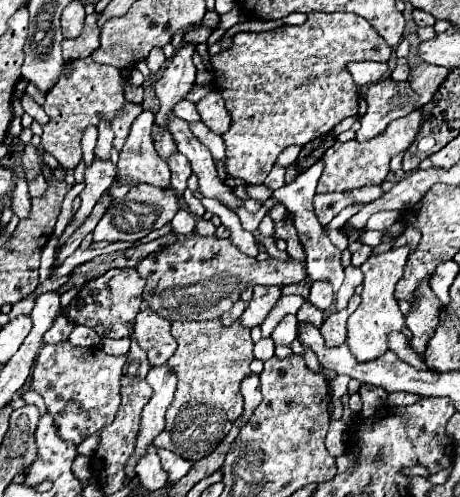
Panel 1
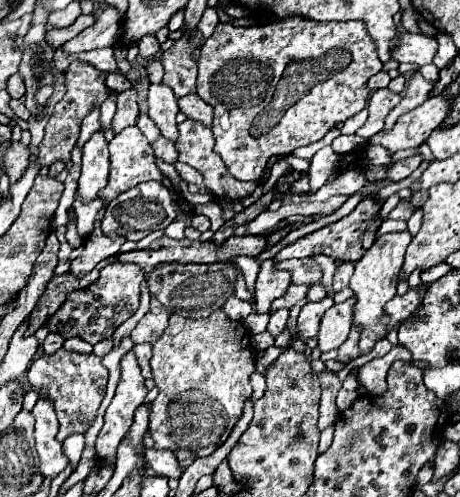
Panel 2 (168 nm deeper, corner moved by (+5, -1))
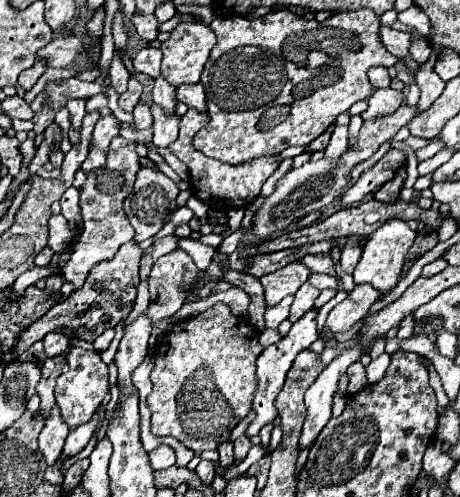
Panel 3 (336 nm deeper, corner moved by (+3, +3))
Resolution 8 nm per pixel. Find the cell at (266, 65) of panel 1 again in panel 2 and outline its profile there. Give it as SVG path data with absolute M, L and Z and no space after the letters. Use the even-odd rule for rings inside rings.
M291 16L291 18L285 18L285 20L275 20L271 24L249 26L249 28L233 26L229 22L225 22L225 24L219 22L215 32L205 40L197 64L199 64L197 94L209 106L213 106L213 110L215 110L215 118L213 118L213 124L211 124L211 132L215 136L215 148L213 150L223 158L227 170L237 180L259 180L271 158L281 158L281 156L293 154L295 148L301 148L301 146L307 146L307 144L313 144L313 142L321 140L331 128L335 128L337 124L341 124L347 118L361 112L367 104L367 98L369 98L369 88L365 84L373 74L377 74L383 68L383 64L377 56L377 46L373 42L373 38L369 36L367 28L365 28L365 22L361 22L361 20L355 20L355 22L315 22L315 20L305 20L301 16Z

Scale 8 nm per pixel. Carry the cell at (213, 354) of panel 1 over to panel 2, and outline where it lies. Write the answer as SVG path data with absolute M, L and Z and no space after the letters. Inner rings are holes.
M215 310L211 316L197 320L171 314L169 326L161 334L161 338L153 344L151 370L153 380L159 388L159 396L149 404L149 428L155 440L155 448L173 450L179 462L187 458L209 456L229 438L233 426L241 418L245 400L253 392L249 378L255 372L255 364L249 332L241 322L229 320L223 310Z

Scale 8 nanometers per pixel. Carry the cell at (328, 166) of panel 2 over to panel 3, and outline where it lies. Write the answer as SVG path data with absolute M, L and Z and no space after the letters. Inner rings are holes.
M335 126L331 140L325 148L325 158L339 160L345 150L347 150L347 126Z

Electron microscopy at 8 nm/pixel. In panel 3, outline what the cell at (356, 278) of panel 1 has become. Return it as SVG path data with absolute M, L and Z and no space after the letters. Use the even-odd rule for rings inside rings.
M351 236L349 240L347 240L347 244L345 244L345 248L341 250L341 268L347 272L347 274L351 274L353 272L353 268L357 266L357 262L361 260L361 248L359 248L359 242L361 238L359 236Z

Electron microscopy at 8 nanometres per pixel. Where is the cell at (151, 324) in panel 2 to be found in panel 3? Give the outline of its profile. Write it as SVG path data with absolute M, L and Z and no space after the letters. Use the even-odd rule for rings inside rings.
M181 248L161 256L155 262L149 276L151 300L147 308L147 316L151 316L153 324L169 318L181 308L181 304L187 298L183 286L191 284L197 278L197 274L199 270L195 262Z

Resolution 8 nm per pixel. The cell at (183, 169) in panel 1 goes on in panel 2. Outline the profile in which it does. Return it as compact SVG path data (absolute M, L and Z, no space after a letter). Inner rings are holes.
M161 136L159 140L155 140L151 146L153 146L157 158L161 158L161 160L165 160L165 162L169 162L169 164L175 164L175 162L177 162L177 150L175 150L173 142L167 140L165 136Z

